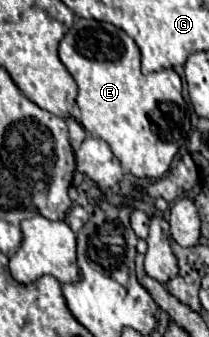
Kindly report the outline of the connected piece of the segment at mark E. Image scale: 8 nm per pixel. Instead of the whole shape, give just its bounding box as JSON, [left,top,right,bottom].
[58,16,190,178]

